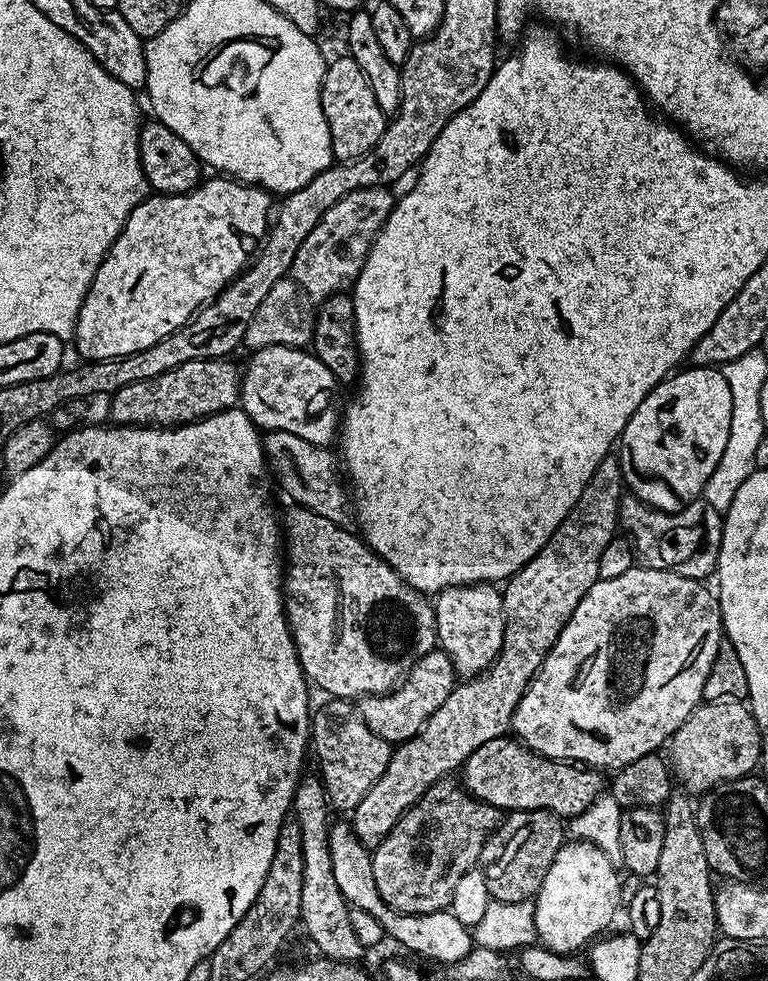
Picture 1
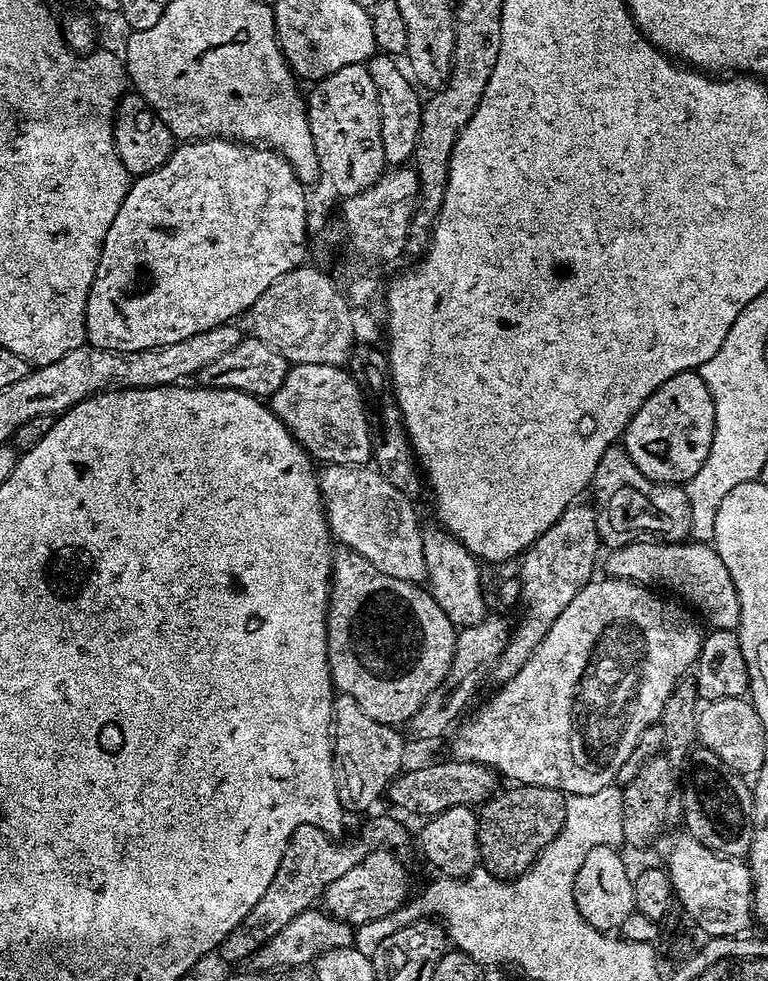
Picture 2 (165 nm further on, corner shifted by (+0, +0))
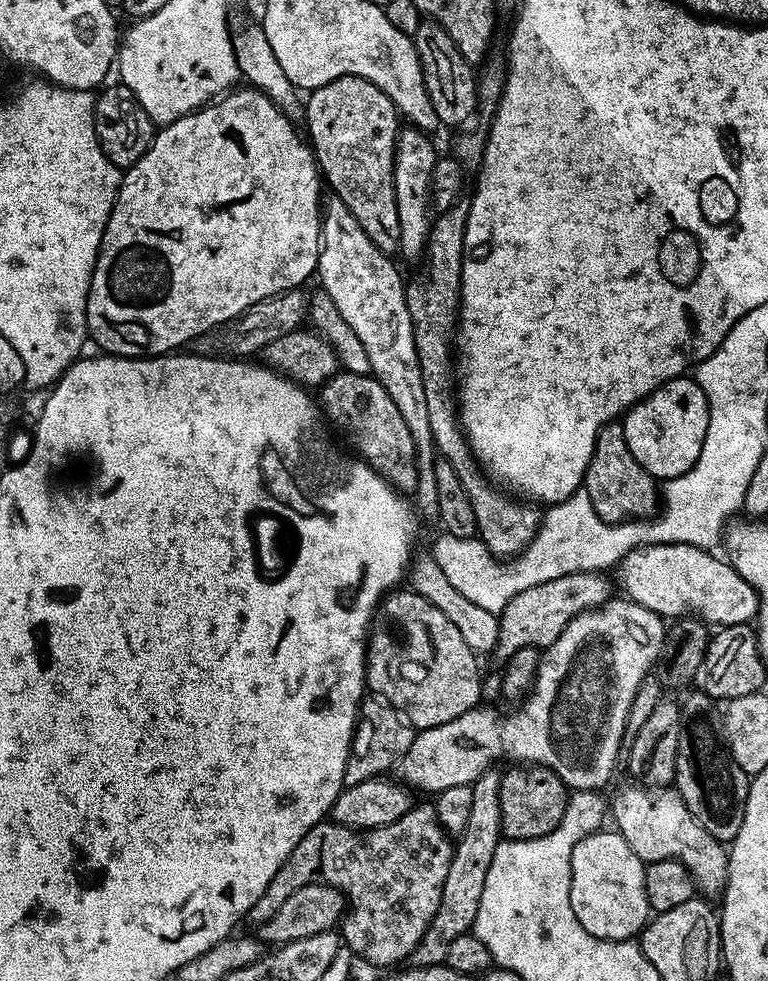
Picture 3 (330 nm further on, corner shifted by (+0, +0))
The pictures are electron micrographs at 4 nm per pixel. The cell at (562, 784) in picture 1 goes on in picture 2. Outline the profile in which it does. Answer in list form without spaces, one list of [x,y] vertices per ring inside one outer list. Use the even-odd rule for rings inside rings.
[[[455,758],[440,760],[437,764],[424,764],[413,772],[401,771],[400,775],[388,785],[386,800],[404,812],[413,812],[421,818],[442,814],[448,807],[464,806],[471,808],[485,804],[498,791],[498,774],[493,768],[478,762],[466,762]]]

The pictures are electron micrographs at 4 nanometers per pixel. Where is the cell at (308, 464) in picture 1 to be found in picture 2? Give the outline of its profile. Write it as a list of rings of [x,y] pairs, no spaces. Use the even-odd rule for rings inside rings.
[[[324,464],[319,469],[320,496],[324,499],[324,512],[328,522],[329,532],[333,539],[364,558],[392,578],[410,581],[412,584],[422,584],[428,579],[426,562],[423,556],[423,536],[421,523],[418,524],[418,514],[413,500],[402,490],[397,490],[382,473],[372,466],[359,464]]]

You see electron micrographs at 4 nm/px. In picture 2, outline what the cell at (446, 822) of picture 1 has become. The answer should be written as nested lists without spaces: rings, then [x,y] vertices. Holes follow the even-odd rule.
[[[373,850],[354,870],[346,870],[338,882],[330,882],[322,897],[322,908],[334,919],[353,926],[374,922],[409,899],[408,872],[392,850]]]

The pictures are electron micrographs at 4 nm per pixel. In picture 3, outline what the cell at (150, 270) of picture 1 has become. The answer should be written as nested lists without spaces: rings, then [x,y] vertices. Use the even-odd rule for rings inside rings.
[[[251,86],[237,87],[235,90],[229,91],[227,94],[221,95],[215,102],[209,102],[203,108],[197,108],[195,112],[191,112],[188,116],[178,118],[173,124],[163,125],[153,135],[152,145],[146,150],[146,154],[142,154],[142,158],[138,158],[138,162],[134,162],[134,166],[127,169],[123,173],[120,189],[116,195],[116,201],[112,207],[110,218],[106,222],[106,230],[104,237],[100,243],[100,253],[96,259],[96,265],[92,271],[92,281],[90,282],[90,290],[88,291],[88,335],[91,343],[96,343],[97,349],[103,350],[105,353],[113,356],[163,356],[165,354],[175,353],[183,344],[191,345],[197,336],[203,334],[206,330],[210,330],[214,326],[218,326],[222,322],[226,322],[230,318],[234,318],[238,314],[242,314],[250,306],[254,306],[258,302],[262,302],[266,298],[270,298],[279,292],[291,292],[299,289],[300,284],[304,284],[308,279],[313,279],[314,273],[317,271],[316,263],[320,257],[320,221],[322,219],[322,195],[320,196],[320,184],[322,188],[322,173],[316,163],[315,155],[310,147],[309,141],[303,135],[296,133],[297,125],[288,119],[288,115],[280,109],[265,92],[258,92]]]

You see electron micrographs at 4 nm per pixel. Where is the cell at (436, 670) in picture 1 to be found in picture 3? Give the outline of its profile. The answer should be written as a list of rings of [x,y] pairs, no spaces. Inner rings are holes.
[[[575,572],[554,578],[551,582],[542,582],[542,586],[534,586],[518,594],[518,598],[514,598],[498,613],[500,629],[494,656],[500,662],[507,662],[523,648],[543,650],[550,647],[575,616],[589,612],[591,608],[602,608],[608,603],[613,595],[608,578],[598,572]]]

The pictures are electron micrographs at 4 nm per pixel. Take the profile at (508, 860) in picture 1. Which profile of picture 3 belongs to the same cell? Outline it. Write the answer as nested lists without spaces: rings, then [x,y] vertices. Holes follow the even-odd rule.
[[[540,764],[512,766],[500,778],[500,831],[506,840],[529,840],[542,838],[542,834],[550,834],[558,822],[562,822],[562,814],[566,814],[566,806],[570,789],[567,784],[554,774],[554,770],[544,768]]]

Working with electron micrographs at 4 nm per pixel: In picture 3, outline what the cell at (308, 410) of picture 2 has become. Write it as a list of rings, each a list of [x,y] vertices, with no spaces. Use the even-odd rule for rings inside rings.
[[[337,371],[335,376],[320,385],[318,403],[327,423],[333,429],[336,427],[352,443],[351,451],[359,459],[368,461],[372,469],[397,492],[414,492],[418,477],[417,467],[414,466],[413,439],[398,406],[394,406],[394,398],[382,390],[375,376]]]

